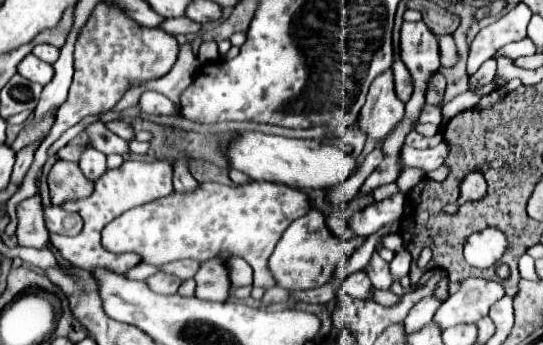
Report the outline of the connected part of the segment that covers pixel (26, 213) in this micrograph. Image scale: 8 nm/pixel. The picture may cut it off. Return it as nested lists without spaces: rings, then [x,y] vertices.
[[[39,192],[17,204],[17,240],[19,246],[45,248],[47,244],[47,228]]]

